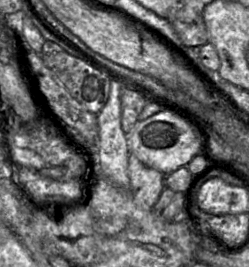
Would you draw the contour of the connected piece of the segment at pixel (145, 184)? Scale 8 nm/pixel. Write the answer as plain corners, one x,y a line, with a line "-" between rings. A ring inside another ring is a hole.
131,152
128,174
135,203
142,209
152,210
165,188
165,175
144,164

